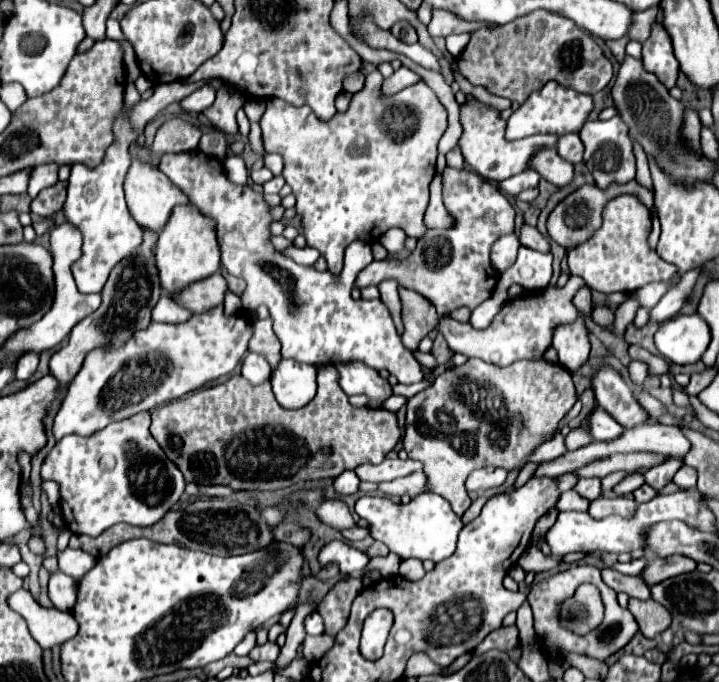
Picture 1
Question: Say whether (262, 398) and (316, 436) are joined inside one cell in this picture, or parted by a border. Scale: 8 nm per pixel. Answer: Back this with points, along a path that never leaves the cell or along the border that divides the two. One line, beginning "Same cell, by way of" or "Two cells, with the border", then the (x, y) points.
Same cell, by way of (273, 420)

